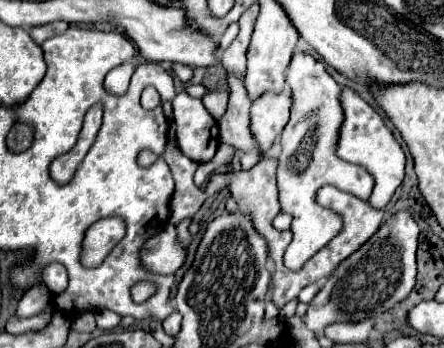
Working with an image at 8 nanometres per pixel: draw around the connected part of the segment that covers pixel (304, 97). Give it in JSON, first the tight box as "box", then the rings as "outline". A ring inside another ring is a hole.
{"box":[277,49,373,271],"outline":[[[297,49],[287,67],[287,85],[293,93],[293,109],[289,123],[281,133],[283,149],[279,155],[277,187],[281,209],[293,217],[293,241],[285,251],[284,264],[290,270],[297,271],[333,239],[335,231],[333,213],[315,201],[315,193],[323,185],[333,185],[341,191],[347,191],[367,201],[373,189],[373,177],[359,165],[351,165],[335,157],[337,135],[343,121],[343,109],[339,105],[341,87],[325,71],[325,63]]]}

